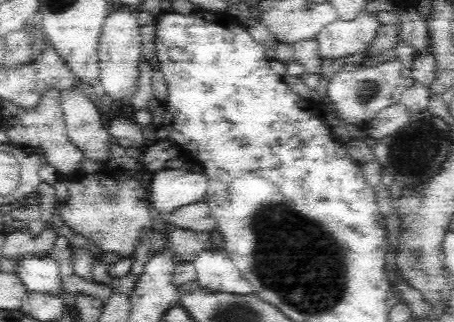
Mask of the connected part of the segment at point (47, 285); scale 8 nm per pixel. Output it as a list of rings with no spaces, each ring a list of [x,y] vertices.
[[[29,256],[17,264],[17,276],[30,292],[62,296],[64,283],[60,265],[53,257]]]

